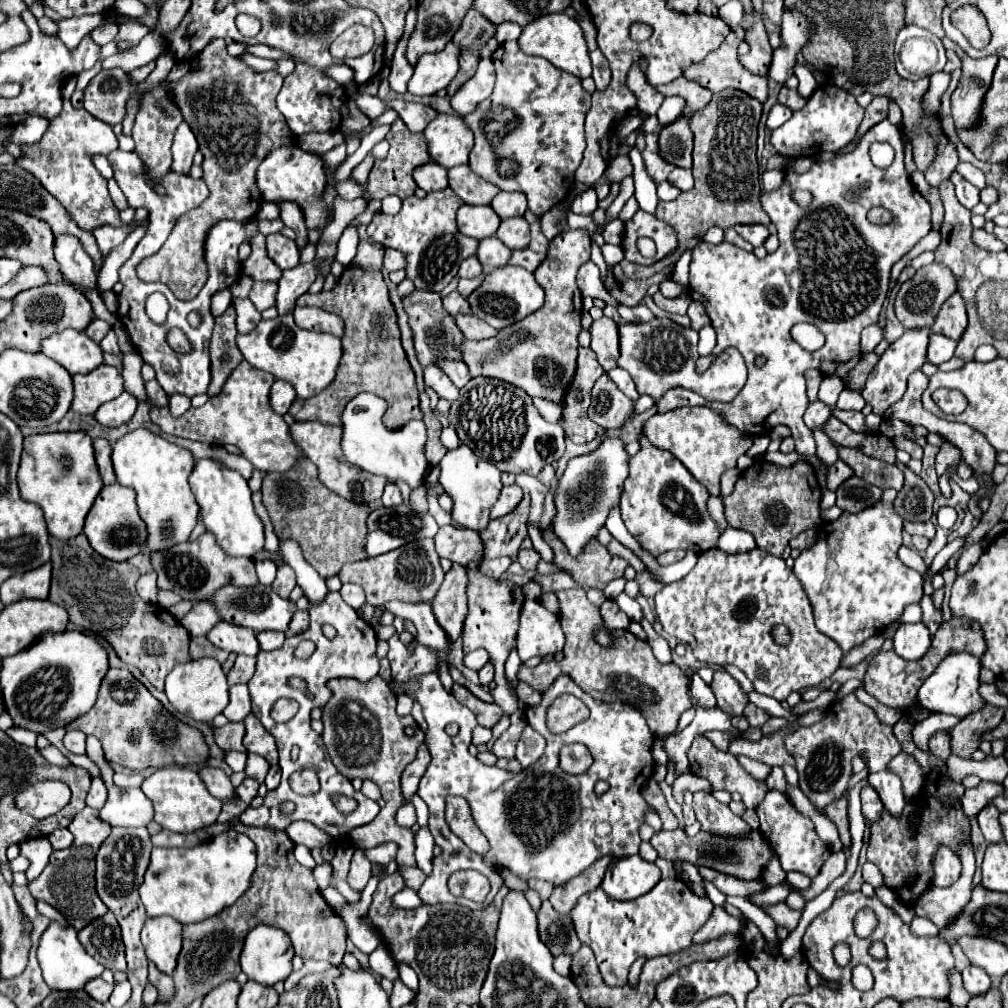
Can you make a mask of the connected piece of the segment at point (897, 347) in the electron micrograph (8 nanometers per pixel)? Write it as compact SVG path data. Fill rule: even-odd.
M930 327L924 329L908 329L898 341L894 341L880 357L880 361L876 363L876 367L872 369L872 373L868 375L866 381L866 389L862 391L862 397L866 399L868 405L874 407L874 413L884 415L884 411L896 403L904 391L906 391L906 379L912 371L920 369L926 363L926 347L930 341Z

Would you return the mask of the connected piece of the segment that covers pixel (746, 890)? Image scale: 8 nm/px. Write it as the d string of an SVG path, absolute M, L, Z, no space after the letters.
M698 867L698 873L708 879L712 885L716 885L724 895L750 895L750 893L760 893L768 885L764 881L742 881L732 875L718 873L710 867Z

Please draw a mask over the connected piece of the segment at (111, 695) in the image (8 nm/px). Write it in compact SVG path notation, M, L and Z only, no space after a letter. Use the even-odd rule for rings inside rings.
M110 669L102 681L96 705L84 717L66 725L66 729L80 729L86 735L98 737L106 759L128 769L204 765L208 761L204 735L168 713L128 669Z

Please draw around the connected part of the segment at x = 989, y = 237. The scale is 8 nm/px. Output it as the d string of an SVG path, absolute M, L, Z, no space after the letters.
M974 229L972 241L986 251L1004 251L1006 249L1006 245L1000 239L996 239L992 233L986 233L984 229Z

